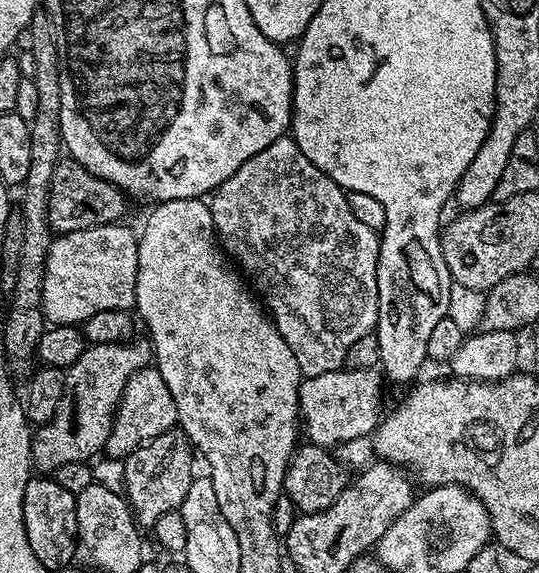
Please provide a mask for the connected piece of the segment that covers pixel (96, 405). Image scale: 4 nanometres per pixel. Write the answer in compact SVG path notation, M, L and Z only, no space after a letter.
M143 341L89 345L82 356L64 370L64 391L58 412L54 412L49 422L37 425L32 436L32 464L41 475L51 475L62 464L87 463L107 447L112 419L120 407L128 378L153 361L152 343Z

